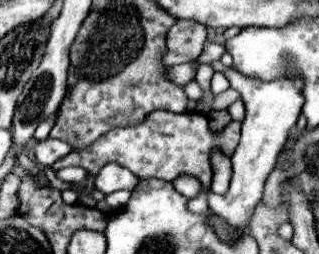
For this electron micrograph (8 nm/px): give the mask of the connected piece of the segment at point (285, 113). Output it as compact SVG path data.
M225 69L225 75L231 81L231 87L235 91L239 91L247 113L245 113L243 129L241 129L241 143L235 149L235 155L231 157L231 163L233 163L231 189L225 197L207 193L207 199L209 199L209 207L213 214L221 217L231 227L243 229L243 227L247 227L257 203L261 201L265 179L273 171L277 157L279 157L281 149L285 147L285 143L291 135L291 129L297 123L297 117L303 107L303 97L301 97L303 85L299 83L299 79L283 79L283 77L277 81L263 83L263 81L245 77L245 75L237 73L235 69Z

